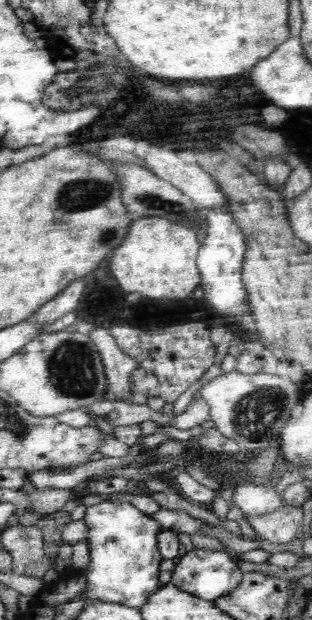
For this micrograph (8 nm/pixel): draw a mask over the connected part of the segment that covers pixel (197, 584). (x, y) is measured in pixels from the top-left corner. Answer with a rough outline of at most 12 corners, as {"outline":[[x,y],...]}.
{"outline":[[198,548],[177,561],[171,584],[215,601],[238,585],[236,556]]}

